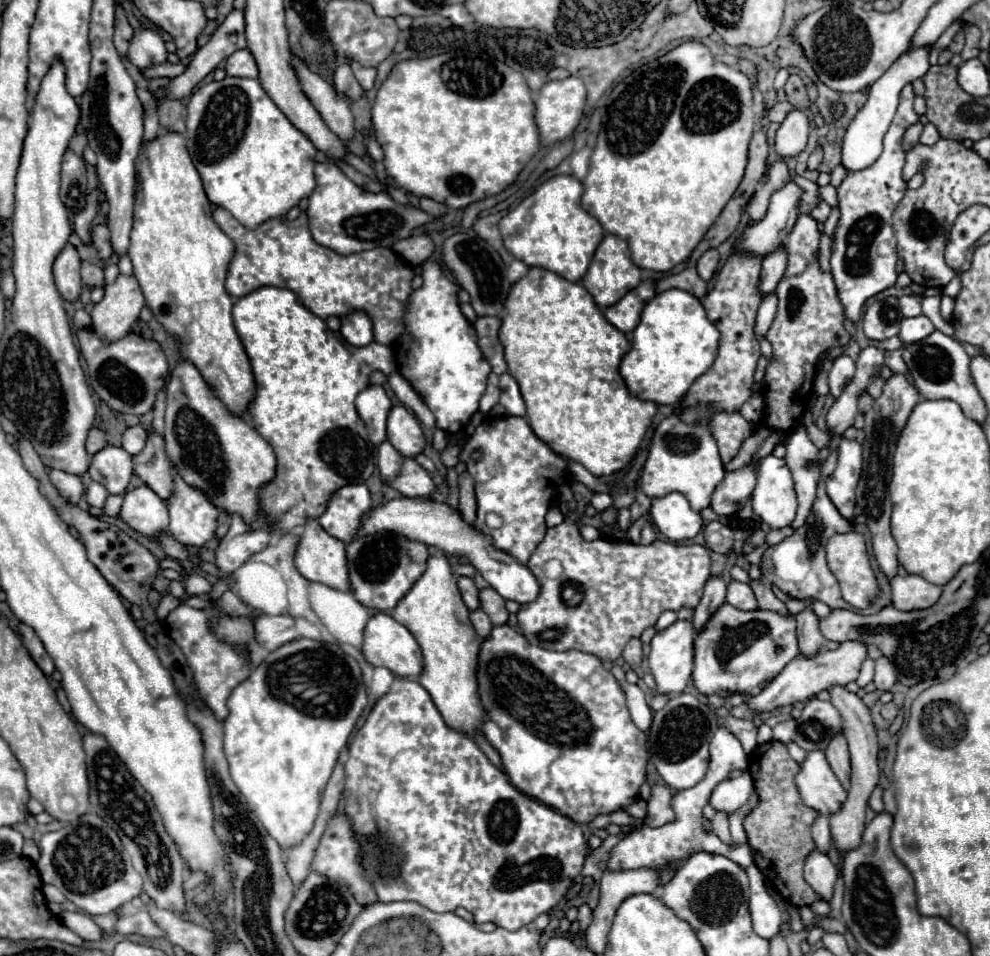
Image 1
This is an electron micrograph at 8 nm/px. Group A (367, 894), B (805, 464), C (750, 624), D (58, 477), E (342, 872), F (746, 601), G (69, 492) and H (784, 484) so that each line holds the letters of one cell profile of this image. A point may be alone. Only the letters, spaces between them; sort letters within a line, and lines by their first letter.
A E
B
C
D G
F
H

